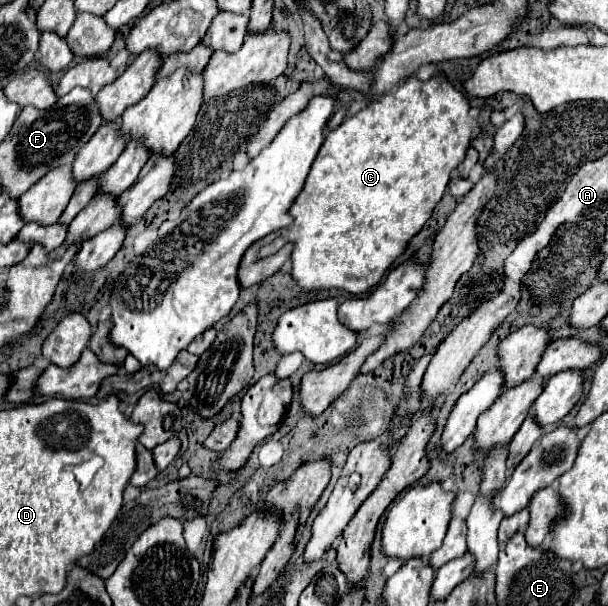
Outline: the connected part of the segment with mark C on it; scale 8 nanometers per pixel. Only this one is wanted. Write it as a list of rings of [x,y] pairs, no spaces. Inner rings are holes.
[[[437,74],[437,76],[429,78],[427,82],[419,80],[417,76],[409,76],[403,84],[397,86],[397,90],[391,90],[391,92],[383,94],[381,98],[369,102],[363,110],[359,110],[351,118],[343,120],[343,124],[339,128],[335,128],[333,132],[327,134],[327,138],[325,138],[325,142],[323,142],[323,146],[321,146],[321,150],[319,150],[319,154],[317,154],[317,158],[313,162],[313,170],[309,172],[309,178],[305,180],[305,190],[301,190],[301,194],[297,196],[297,202],[293,202],[293,206],[291,206],[291,216],[295,218],[295,222],[281,232],[281,237],[287,242],[295,242],[295,250],[291,254],[293,278],[297,280],[297,284],[301,288],[305,288],[305,290],[311,290],[311,288],[325,288],[325,290],[341,288],[341,290],[351,292],[351,294],[363,294],[371,286],[381,282],[381,278],[385,276],[387,268],[405,250],[407,242],[431,218],[433,208],[443,198],[447,182],[451,180],[451,172],[465,160],[465,154],[467,154],[471,142],[483,132],[483,126],[481,126],[479,118],[473,118],[469,114],[469,110],[471,110],[469,100],[463,96],[463,92],[451,92],[451,82],[449,82],[449,78],[445,74]]]

